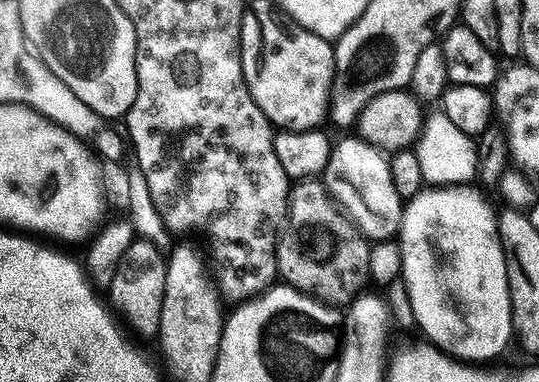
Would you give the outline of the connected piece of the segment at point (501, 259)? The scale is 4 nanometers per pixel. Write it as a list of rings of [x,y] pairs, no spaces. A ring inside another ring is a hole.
[[[436,185],[434,188],[424,188],[410,199],[403,207],[402,222],[397,231],[397,241],[401,248],[403,261],[402,285],[407,285],[407,298],[411,301],[411,310],[415,313],[415,322],[428,334],[434,345],[440,347],[445,354],[450,354],[460,360],[468,360],[473,364],[485,362],[485,358],[495,358],[507,346],[507,341],[512,341],[513,327],[511,325],[511,289],[507,275],[507,254],[503,250],[503,242],[499,239],[499,220],[497,210],[487,203],[487,198],[479,190],[474,190],[474,185]]]

